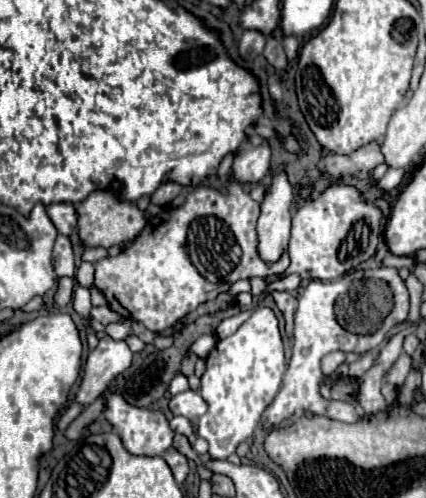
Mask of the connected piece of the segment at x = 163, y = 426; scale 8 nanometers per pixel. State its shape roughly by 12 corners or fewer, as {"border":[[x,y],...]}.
{"border":[[119,393],[103,415],[133,455],[163,455],[173,429],[161,411]]}

